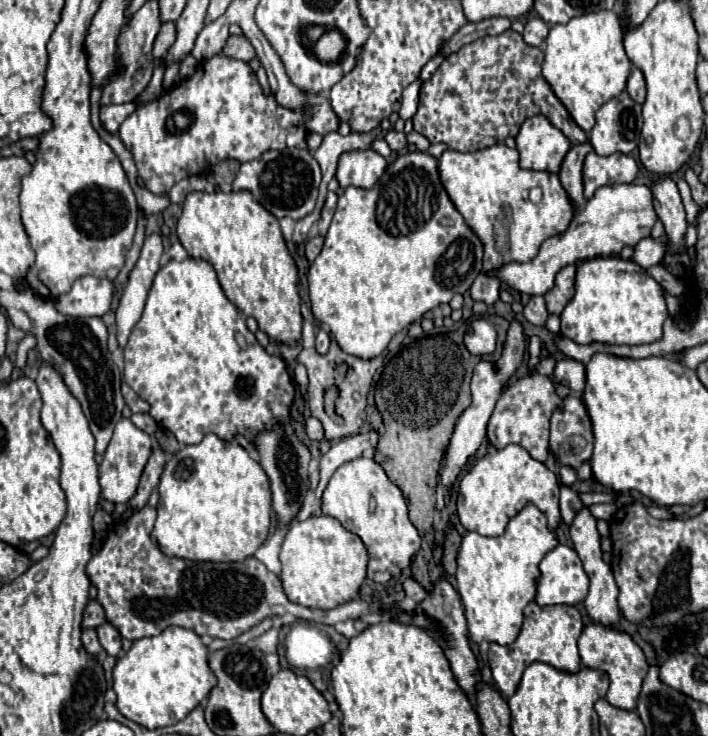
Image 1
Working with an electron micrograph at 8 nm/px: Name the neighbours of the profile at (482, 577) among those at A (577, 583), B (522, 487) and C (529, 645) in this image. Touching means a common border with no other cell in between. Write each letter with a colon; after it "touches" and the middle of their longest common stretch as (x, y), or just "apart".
A: touches (539, 570)
B: touches (511, 518)
C: touches (520, 628)

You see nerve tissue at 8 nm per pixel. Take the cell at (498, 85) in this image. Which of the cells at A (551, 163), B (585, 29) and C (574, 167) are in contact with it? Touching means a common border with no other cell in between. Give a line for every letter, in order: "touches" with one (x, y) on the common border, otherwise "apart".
A: touches (549, 122)
B: touches (557, 96)
C: touches (579, 142)

